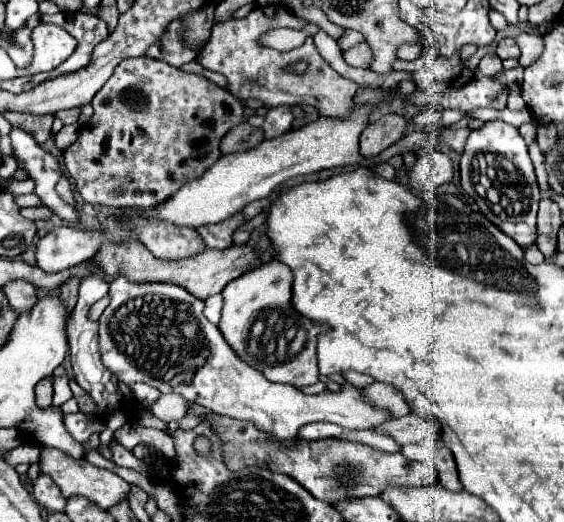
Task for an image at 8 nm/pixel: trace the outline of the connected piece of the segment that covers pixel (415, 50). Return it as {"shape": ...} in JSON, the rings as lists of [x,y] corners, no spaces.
{"shape":[[[405,44],[399,47],[397,51],[397,58],[402,60],[414,60],[421,56],[422,47],[419,44]]]}

